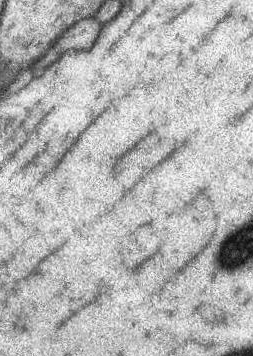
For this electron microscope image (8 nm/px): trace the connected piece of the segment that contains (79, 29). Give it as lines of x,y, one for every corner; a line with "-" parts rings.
88,18
88,20
80,20
78,24
73,24
70,30
66,30
61,34
62,38
57,40
55,49
60,52
66,50
90,50
100,34
102,24
96,18

